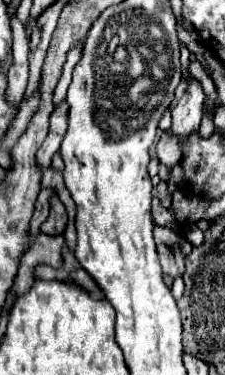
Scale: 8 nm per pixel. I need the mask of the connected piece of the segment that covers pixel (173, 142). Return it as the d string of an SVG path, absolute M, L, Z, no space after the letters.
M170 131L162 133L162 137L160 137L158 145L156 145L156 153L158 153L158 161L162 165L166 165L168 169L172 169L182 159L182 151L178 147L178 139L172 137Z

